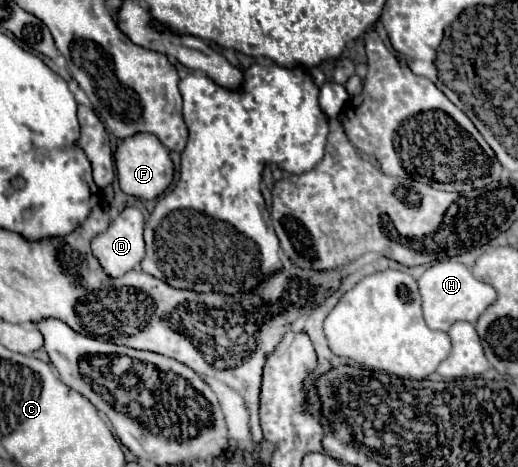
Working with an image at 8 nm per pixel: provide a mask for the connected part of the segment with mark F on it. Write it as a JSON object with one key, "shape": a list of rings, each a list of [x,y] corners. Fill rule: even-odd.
{"shape":[[[136,134],[132,138],[122,140],[118,144],[116,154],[116,172],[120,174],[120,188],[124,194],[136,196],[140,200],[156,200],[174,180],[174,164],[168,154],[168,150],[162,146],[162,142],[152,134]]]}

